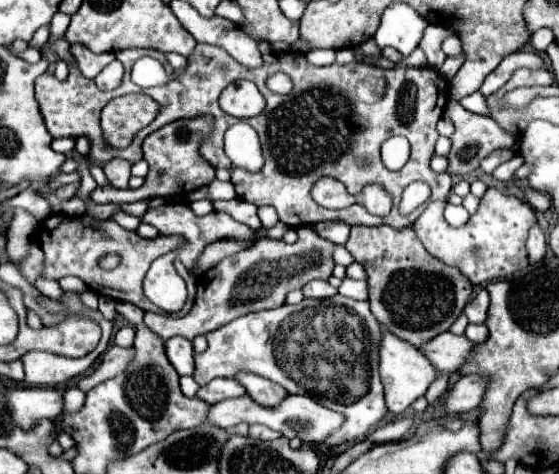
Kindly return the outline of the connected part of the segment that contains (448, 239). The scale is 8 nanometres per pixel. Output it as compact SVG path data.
M487 188L479 202L477 212L461 228L453 228L443 218L443 202L427 204L425 212L413 224L419 240L427 252L441 262L459 268L473 284L485 284L491 280L509 278L513 272L529 266L529 254L525 250L527 230L537 222L529 204L515 196L505 196L495 188Z

